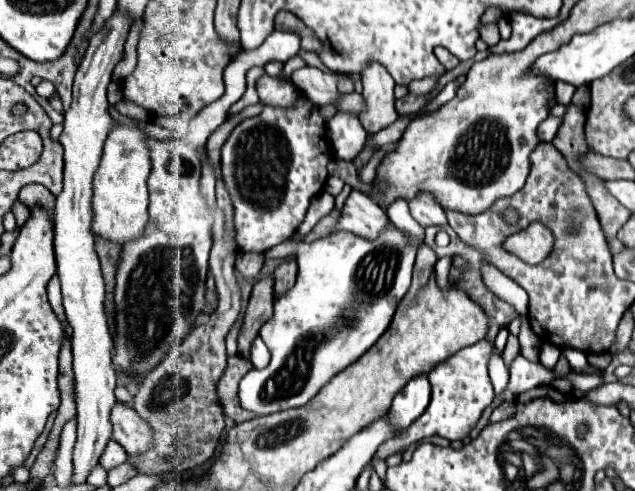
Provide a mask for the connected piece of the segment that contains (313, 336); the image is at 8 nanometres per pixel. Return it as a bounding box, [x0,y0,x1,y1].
[238,222,424,416]

